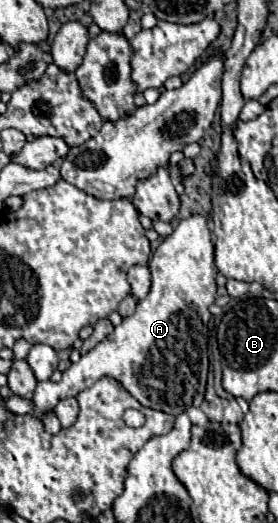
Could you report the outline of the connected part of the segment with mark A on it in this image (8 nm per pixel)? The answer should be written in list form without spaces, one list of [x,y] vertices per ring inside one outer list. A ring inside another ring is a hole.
[[[190,215],[188,219],[184,219],[184,221],[178,223],[178,227],[174,229],[174,233],[172,233],[166,241],[160,243],[160,247],[152,253],[150,263],[148,263],[148,267],[150,267],[150,271],[152,271],[152,289],[150,289],[148,297],[142,299],[142,301],[138,301],[136,313],[134,313],[132,317],[124,317],[122,323],[114,329],[112,335],[108,335],[104,341],[100,341],[92,351],[88,351],[86,355],[82,355],[78,363],[72,363],[70,369],[62,373],[62,381],[60,381],[60,383],[56,383],[56,385],[52,385],[52,381],[40,381],[40,383],[38,383],[38,387],[36,387],[38,395],[36,395],[36,391],[34,391],[34,399],[32,399],[32,403],[34,403],[32,415],[34,415],[36,419],[44,421],[48,413],[54,413],[54,407],[58,405],[58,399],[76,397],[80,391],[88,389],[94,381],[98,381],[100,377],[106,377],[106,375],[118,379],[118,381],[120,381],[144,407],[152,407],[152,409],[158,409],[158,411],[164,411],[164,413],[170,413],[170,415],[178,415],[178,413],[182,413],[184,409],[188,409],[188,407],[192,405],[192,401],[194,401],[194,393],[196,393],[196,391],[200,391],[200,395],[204,397],[206,375],[208,375],[208,345],[206,345],[206,343],[208,343],[208,321],[210,321],[210,311],[208,311],[208,307],[210,307],[210,305],[214,303],[214,299],[216,299],[216,281],[214,281],[214,277],[216,277],[216,267],[214,267],[214,241],[212,241],[212,231],[210,231],[208,223],[210,223],[210,217],[208,217],[208,215]]]

